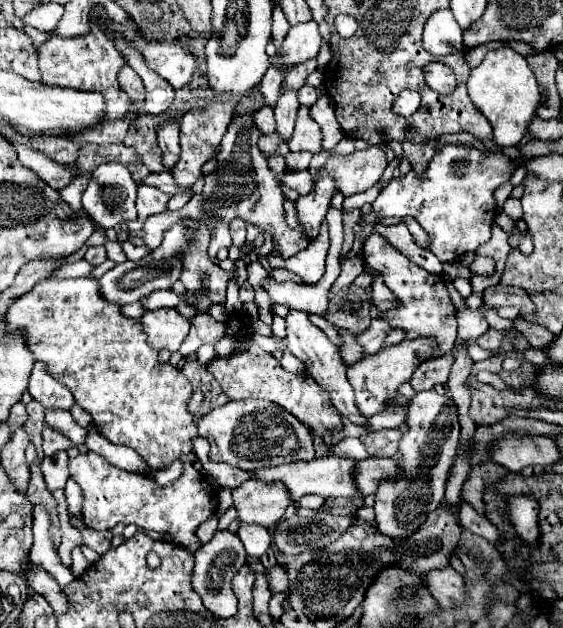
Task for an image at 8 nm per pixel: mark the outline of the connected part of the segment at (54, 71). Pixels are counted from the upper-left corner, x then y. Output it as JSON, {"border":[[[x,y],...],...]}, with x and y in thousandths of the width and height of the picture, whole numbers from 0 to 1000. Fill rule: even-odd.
{"border":[[[160,33],[160,43],[163,43],[163,49],[153,59],[128,59],[128,62],[96,59],[67,75],[75,132],[126,142],[181,145],[188,154],[188,189],[192,193],[224,189],[231,154],[224,151],[224,145],[213,142],[213,135],[206,129],[206,116],[224,97],[217,97],[217,88],[202,78],[199,59],[185,56],[167,33]]]}

